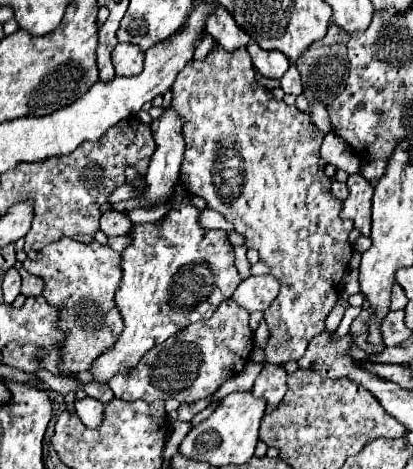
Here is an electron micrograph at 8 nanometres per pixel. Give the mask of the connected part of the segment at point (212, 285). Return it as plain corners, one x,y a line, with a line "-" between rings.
179,181
175,185
175,191
171,193
171,203
175,207
169,209
167,219
163,225
155,223
143,223
135,225
131,231
133,243
121,253
123,257
123,279
115,295
115,305
121,313
123,319
123,331
119,339
109,347
103,355
99,355
89,373
93,375
93,383
107,385
111,377
117,373
131,373
133,365
139,363
139,359
155,345
165,341
167,337
179,333
187,325
195,321
203,321
215,313
215,309
221,305
221,301
227,301
227,297
233,295
237,285
241,283
241,277
233,265
233,253
231,253
231,243
227,241
227,235
223,231
205,231
197,223
199,209
195,209
185,197
185,187

